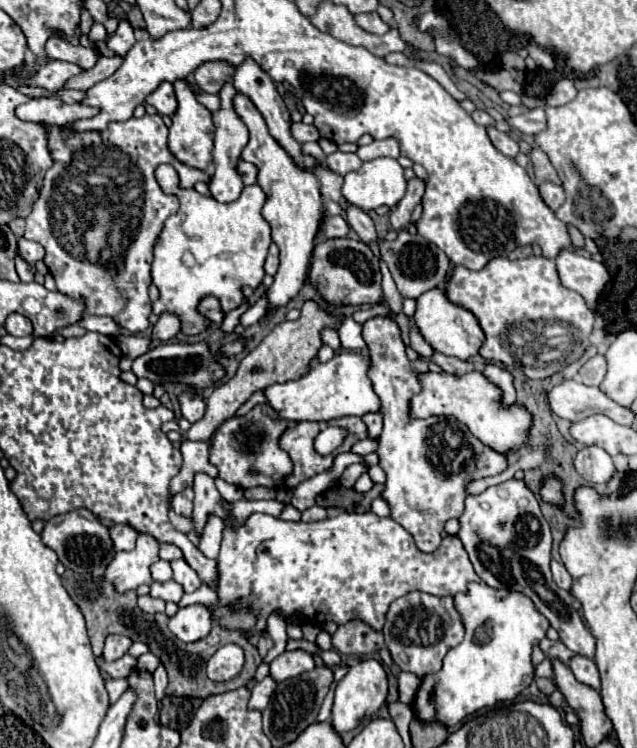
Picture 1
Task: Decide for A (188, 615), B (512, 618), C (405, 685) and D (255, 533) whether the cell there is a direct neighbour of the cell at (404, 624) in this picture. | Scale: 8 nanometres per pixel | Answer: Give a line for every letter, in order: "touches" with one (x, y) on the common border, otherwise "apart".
A: apart
B: touches (453, 646)
C: touches (410, 672)
D: touches (406, 594)

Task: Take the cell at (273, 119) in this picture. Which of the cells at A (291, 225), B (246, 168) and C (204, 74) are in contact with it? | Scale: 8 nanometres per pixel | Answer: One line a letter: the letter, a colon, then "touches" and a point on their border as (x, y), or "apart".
A: touches (272, 135)
B: apart
C: touches (233, 74)

